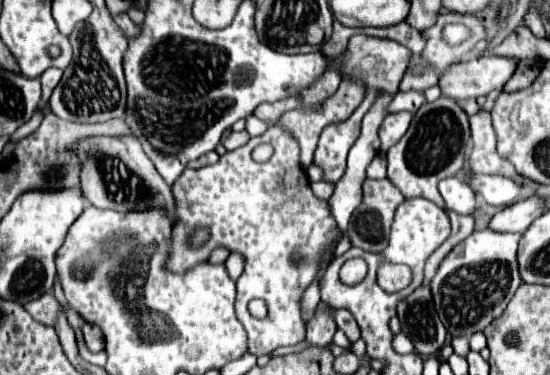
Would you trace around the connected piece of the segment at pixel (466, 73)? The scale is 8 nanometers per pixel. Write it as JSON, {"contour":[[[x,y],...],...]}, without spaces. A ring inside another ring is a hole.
{"contour":[[[482,55],[452,65],[450,71],[440,77],[440,87],[442,93],[452,99],[478,99],[494,89],[504,89],[508,79],[516,73],[516,67],[518,61],[512,57]]]}

